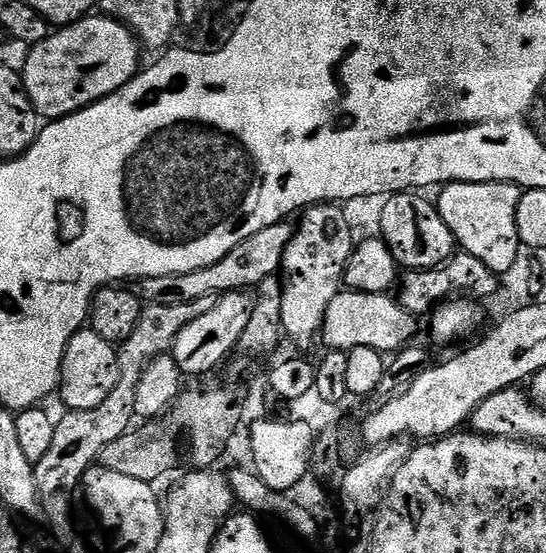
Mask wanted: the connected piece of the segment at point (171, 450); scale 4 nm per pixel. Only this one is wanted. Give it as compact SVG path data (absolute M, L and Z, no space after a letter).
M218 375L187 384L165 416L147 420L139 429L138 426L132 427L120 435L120 439L108 443L108 447L100 451L97 464L108 471L117 471L119 475L129 475L132 479L151 483L158 483L169 469L177 467L182 449L187 449L194 456L195 466L213 466L213 461L225 454L232 433L243 424L243 394L241 384L238 386L234 381L221 381Z

